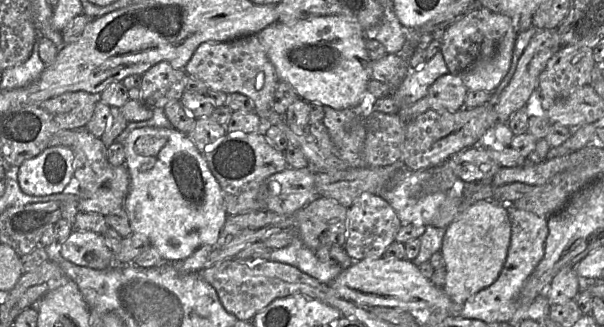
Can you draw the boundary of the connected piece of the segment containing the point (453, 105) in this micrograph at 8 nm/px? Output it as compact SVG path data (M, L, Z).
M451 73L442 75L428 89L426 96L429 108L457 112L464 108L467 91L460 75Z

